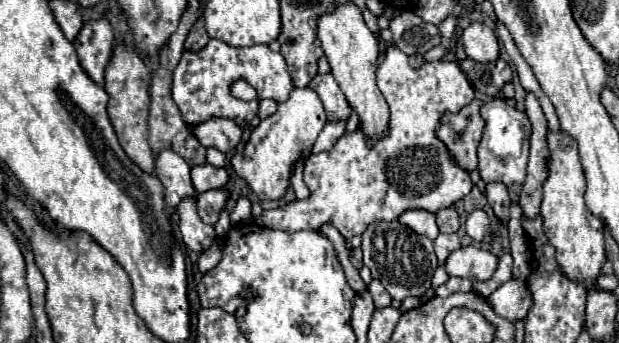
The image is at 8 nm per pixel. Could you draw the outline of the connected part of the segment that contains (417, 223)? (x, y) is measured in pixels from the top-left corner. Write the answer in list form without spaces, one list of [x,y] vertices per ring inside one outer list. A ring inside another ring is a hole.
[[[406,211],[400,215],[400,223],[404,223],[406,227],[410,227],[412,231],[426,235],[428,239],[436,239],[438,237],[438,225],[436,225],[436,217],[434,213],[428,211]]]

